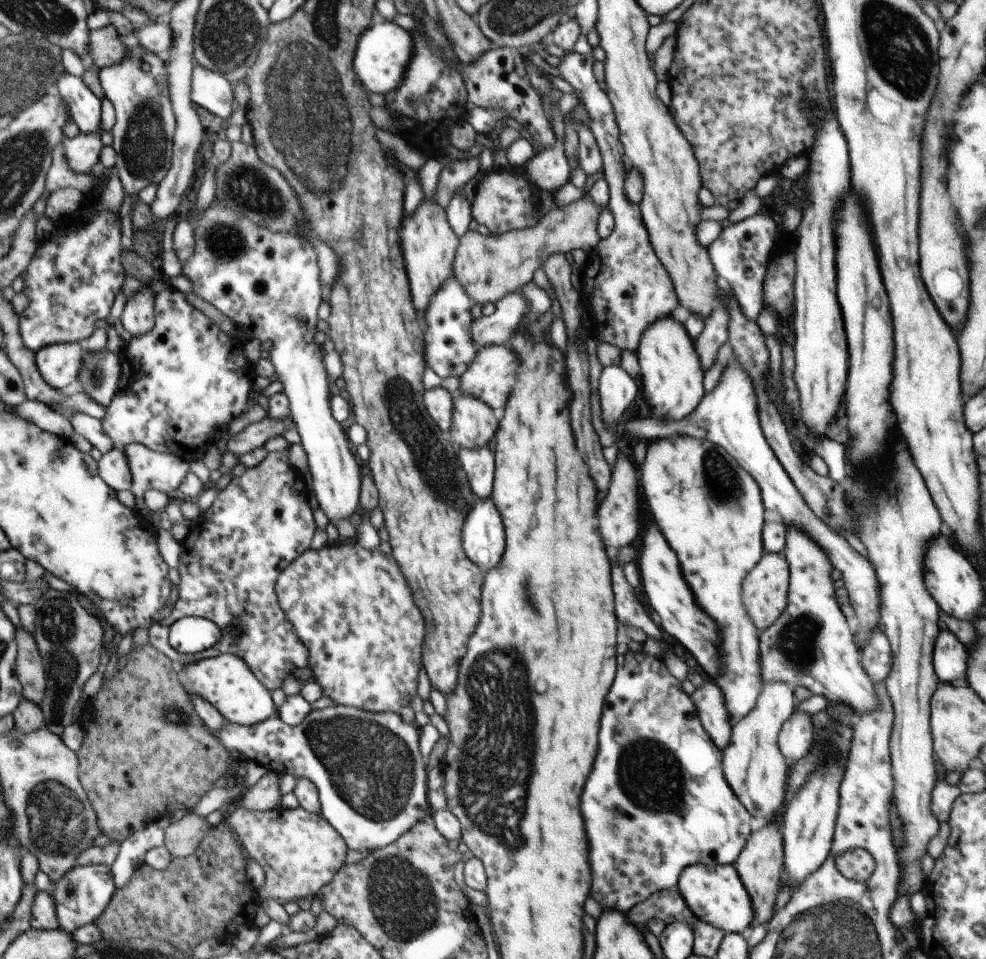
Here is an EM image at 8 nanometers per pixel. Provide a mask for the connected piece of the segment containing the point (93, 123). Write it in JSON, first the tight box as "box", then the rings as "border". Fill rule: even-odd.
{"box":[54,72,114,146],"border":[[[68,72],[58,76],[54,87],[71,111],[71,121],[74,121],[82,133],[98,134],[103,146],[112,146],[114,140],[112,132],[100,128],[102,124],[102,102],[92,92],[84,81]]]}

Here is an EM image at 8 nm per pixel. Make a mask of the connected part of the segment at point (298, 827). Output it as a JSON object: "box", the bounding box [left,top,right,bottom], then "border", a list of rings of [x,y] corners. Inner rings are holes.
{"box":[225,802,348,902],"border":[[[237,802],[225,822],[235,830],[248,854],[264,870],[266,880],[258,888],[262,900],[272,898],[289,902],[316,897],[345,864],[348,848],[344,838],[321,814],[312,814],[302,807],[252,812]]]}

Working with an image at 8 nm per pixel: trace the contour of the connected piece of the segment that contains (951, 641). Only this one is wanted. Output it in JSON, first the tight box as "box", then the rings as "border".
{"box":[932,629,968,684],"border":[[[949,629],[941,630],[932,656],[934,672],[944,684],[966,682],[968,651]]]}

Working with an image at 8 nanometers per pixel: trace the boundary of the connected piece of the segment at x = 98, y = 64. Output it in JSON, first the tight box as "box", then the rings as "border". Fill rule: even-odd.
{"box":[88,24,128,70],"border":[[[114,24],[90,30],[88,54],[91,60],[89,65],[93,69],[99,70],[122,62],[126,52],[128,52],[127,43],[119,35]]]}

